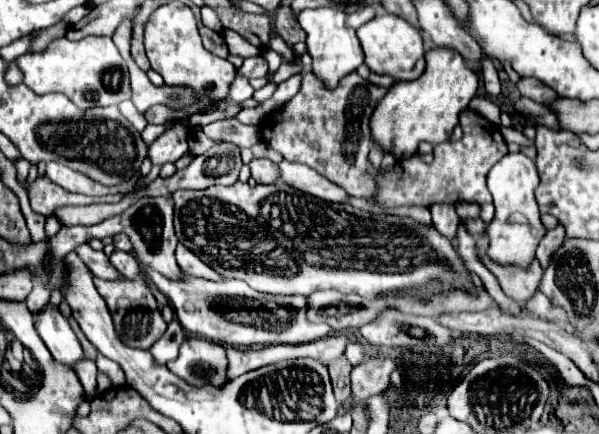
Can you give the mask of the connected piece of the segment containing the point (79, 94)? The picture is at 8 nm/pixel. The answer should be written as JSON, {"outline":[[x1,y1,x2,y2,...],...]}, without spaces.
{"outline":[[88,36,78,42,72,42,68,38,56,38,48,44,46,50,20,56,18,68,24,74,24,84,32,92,62,92,82,110,92,106,112,106,130,100,128,66,114,46,112,38]]}

